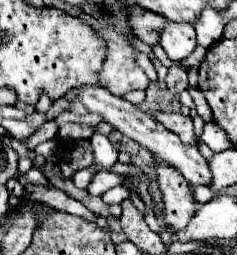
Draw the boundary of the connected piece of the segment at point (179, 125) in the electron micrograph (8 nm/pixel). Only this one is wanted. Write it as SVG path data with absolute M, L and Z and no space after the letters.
M148 113L154 117L160 125L164 125L168 131L176 133L184 143L194 143L194 131L192 131L192 119L184 117L182 113Z

